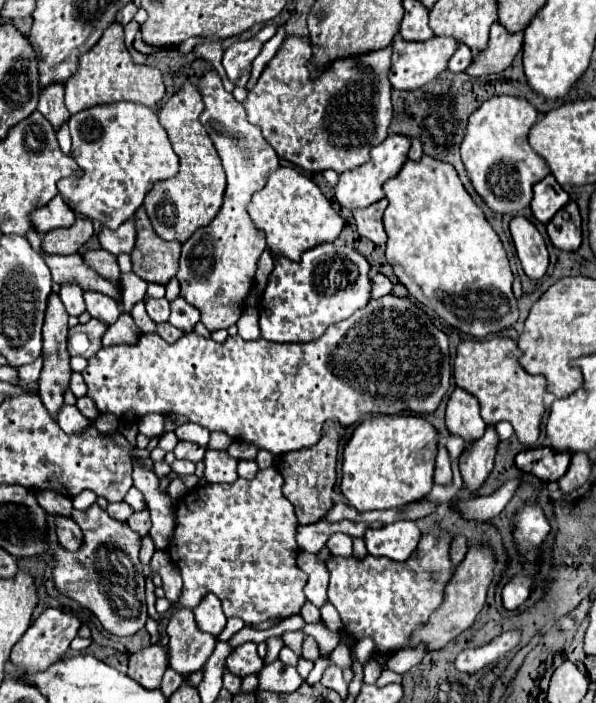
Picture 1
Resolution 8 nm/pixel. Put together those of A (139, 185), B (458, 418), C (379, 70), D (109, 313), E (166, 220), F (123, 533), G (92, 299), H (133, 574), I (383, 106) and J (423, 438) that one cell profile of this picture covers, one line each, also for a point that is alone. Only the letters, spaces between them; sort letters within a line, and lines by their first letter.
A
B
C I
D G
E
F H
J

